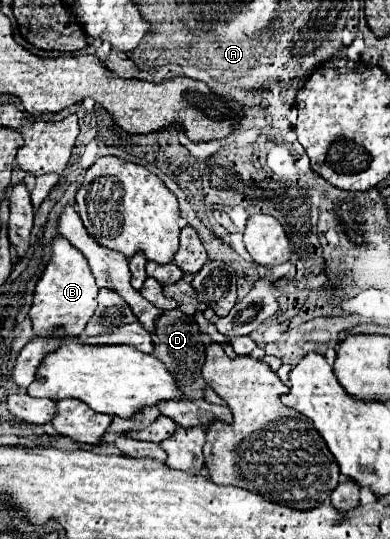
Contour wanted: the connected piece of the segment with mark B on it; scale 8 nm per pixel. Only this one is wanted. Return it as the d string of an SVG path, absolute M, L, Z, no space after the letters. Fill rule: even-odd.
M59 236L53 242L53 256L41 280L37 282L33 306L29 310L33 334L39 338L57 338L57 336L79 338L97 308L97 292L99 288L95 284L95 278L91 276L89 264L83 258L83 254L73 244L67 244L67 240ZM59 330L63 330L63 334L59 334Z

